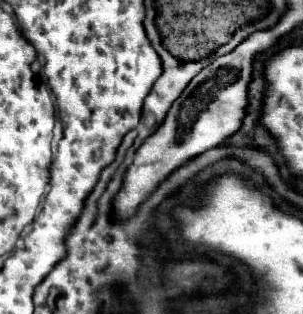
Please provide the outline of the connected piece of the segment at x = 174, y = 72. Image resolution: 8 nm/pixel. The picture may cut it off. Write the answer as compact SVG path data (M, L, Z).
M156 25L146 27L146 35L150 39L150 45L156 49L156 53L162 59L162 75L156 79L152 91L144 99L144 103L174 103L184 87L194 79L206 65L210 65L212 57L200 59L200 63L180 63L180 59L172 59L168 51L164 51L164 45L160 43L160 33L156 31Z

